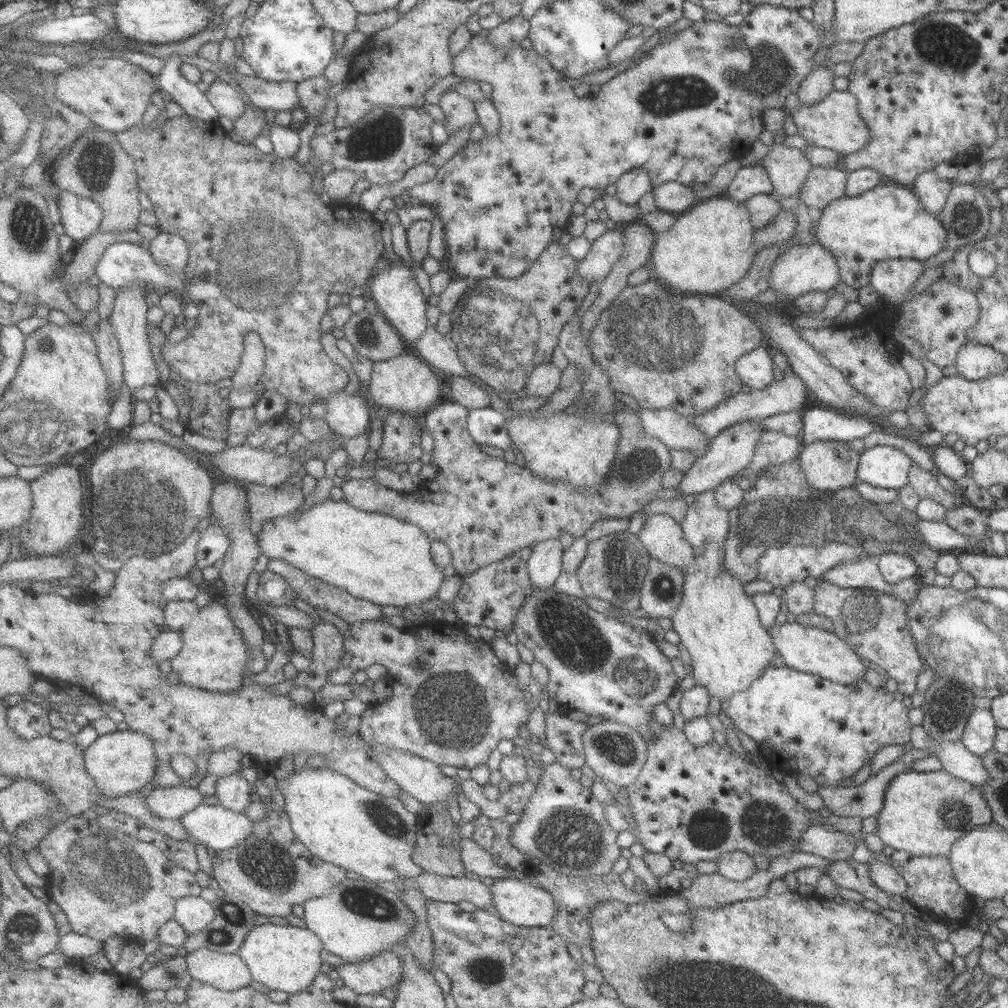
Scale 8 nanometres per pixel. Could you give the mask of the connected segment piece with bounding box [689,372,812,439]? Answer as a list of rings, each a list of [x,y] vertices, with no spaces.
[[[784,373],[781,379],[771,381],[763,390],[751,389],[747,394],[739,392],[733,397],[728,397],[723,403],[715,406],[709,412],[699,416],[689,416],[689,418],[703,434],[712,439],[725,427],[731,426],[733,423],[747,419],[767,418],[772,414],[800,409],[803,404],[808,405],[812,400],[812,396],[809,394],[809,388],[807,387],[795,373]]]

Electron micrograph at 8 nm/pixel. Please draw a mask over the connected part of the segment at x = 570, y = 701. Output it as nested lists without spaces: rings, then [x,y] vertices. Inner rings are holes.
[[[535,588],[521,606],[513,632],[518,641],[533,652],[534,659],[548,670],[547,690],[550,698],[582,711],[594,720],[602,718],[629,726],[641,735],[648,746],[655,736],[655,732],[648,727],[648,722],[653,720],[651,709],[666,700],[679,680],[673,673],[670,660],[657,650],[655,640],[649,633],[633,623],[607,618],[587,608],[588,601],[583,597],[557,592],[555,588]]]

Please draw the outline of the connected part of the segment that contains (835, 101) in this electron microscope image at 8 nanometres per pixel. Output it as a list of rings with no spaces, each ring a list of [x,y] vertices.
[[[830,90],[821,100],[811,106],[800,104],[787,114],[793,119],[797,127],[797,135],[807,143],[818,148],[835,150],[842,156],[861,150],[867,142],[871,132],[863,125],[857,113],[857,100],[849,91]]]

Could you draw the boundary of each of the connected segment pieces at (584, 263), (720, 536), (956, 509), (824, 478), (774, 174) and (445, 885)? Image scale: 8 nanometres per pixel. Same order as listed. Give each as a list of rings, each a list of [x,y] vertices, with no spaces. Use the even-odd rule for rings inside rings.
[[[620,225],[606,231],[591,242],[591,248],[585,258],[579,262],[579,274],[587,284],[601,281],[611,270],[613,264],[623,253],[623,228]]]
[[[711,489],[697,494],[679,522],[684,539],[693,548],[704,545],[715,550],[729,535],[728,510],[716,503],[715,493]]]
[[[958,504],[946,509],[944,521],[947,523],[947,526],[954,528],[959,534],[971,537],[974,540],[974,546],[977,546],[974,551],[988,553],[991,531],[982,519],[984,514],[984,511],[973,505]]]
[[[816,440],[801,444],[798,460],[813,489],[839,490],[858,484],[855,476],[859,454],[840,440]]]
[[[777,144],[759,163],[765,171],[773,190],[771,197],[795,197],[803,187],[812,164],[797,149]]]
[[[425,871],[415,882],[430,900],[454,903],[466,900],[479,909],[493,907],[490,886],[478,878],[447,877]]]

